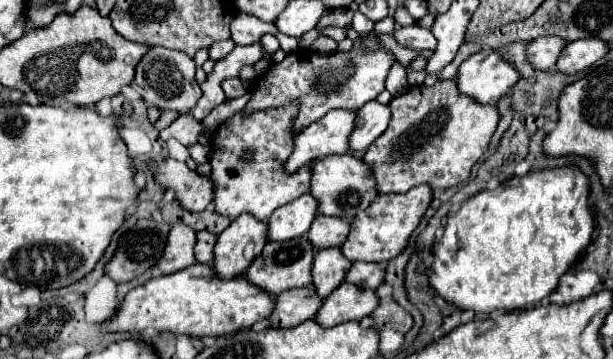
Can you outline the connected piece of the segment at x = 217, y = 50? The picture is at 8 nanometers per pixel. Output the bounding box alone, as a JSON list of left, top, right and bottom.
[208,39,234,61]

